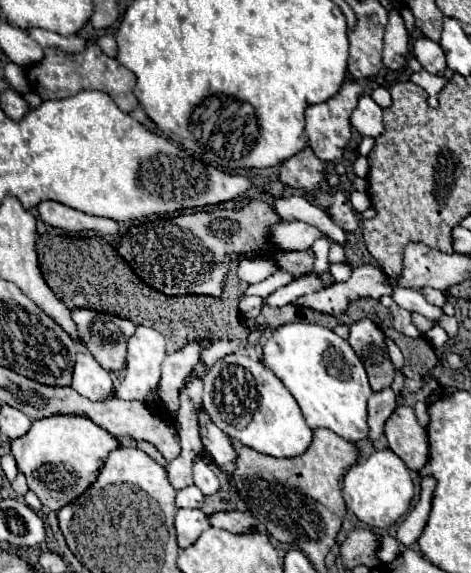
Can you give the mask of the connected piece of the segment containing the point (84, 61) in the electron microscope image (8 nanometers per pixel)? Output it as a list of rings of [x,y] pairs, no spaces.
[[[88,40],[86,48],[82,52],[70,54],[70,52],[62,52],[58,48],[46,48],[44,50],[46,58],[32,66],[32,68],[24,68],[30,86],[44,98],[44,100],[60,100],[60,98],[70,98],[76,96],[82,90],[100,90],[112,96],[112,100],[118,104],[120,110],[130,112],[132,108],[138,106],[136,96],[132,94],[132,86],[136,84],[136,76],[124,68],[116,58],[108,58],[94,40]]]

